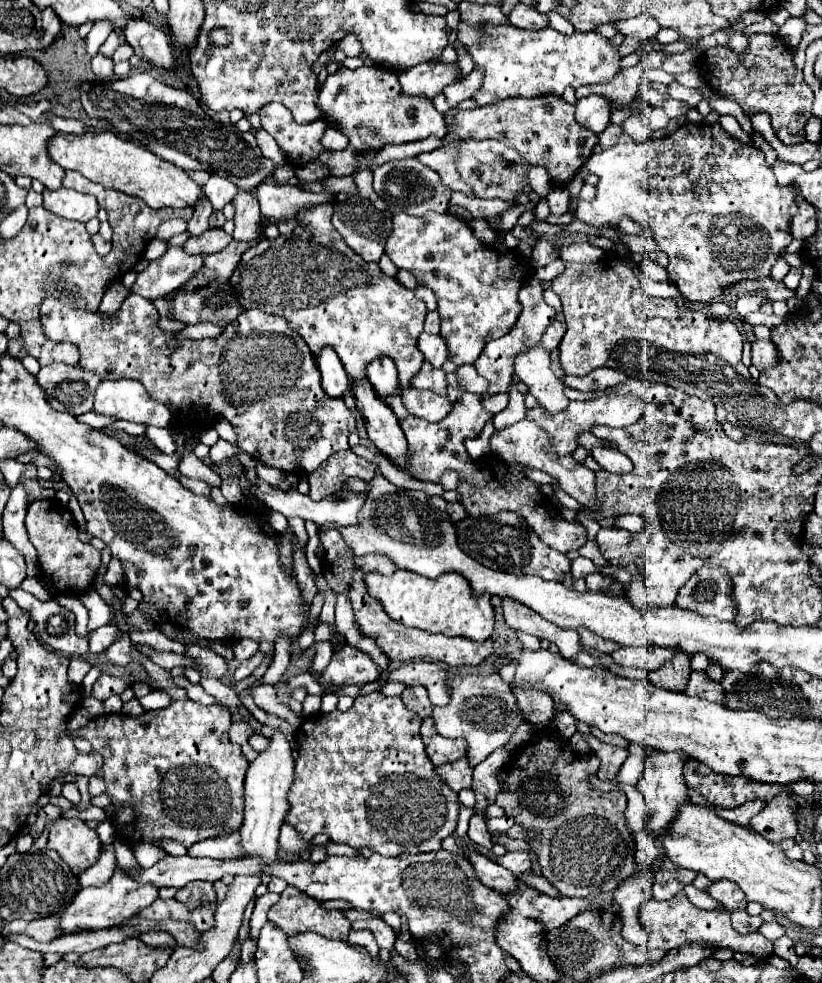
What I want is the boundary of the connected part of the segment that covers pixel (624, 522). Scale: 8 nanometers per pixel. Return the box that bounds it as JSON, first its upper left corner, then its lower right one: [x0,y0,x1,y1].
[617,514,643,532]

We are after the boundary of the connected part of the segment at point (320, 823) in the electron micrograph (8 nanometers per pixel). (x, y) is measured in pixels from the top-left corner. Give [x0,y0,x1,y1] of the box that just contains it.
[287,692,461,856]

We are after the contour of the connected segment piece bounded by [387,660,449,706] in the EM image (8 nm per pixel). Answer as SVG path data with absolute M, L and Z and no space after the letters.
M409 660L397 670L391 670L387 674L389 682L405 682L407 686L423 684L429 692L429 698L437 706L445 706L449 702L449 694L445 688L445 676L447 670L443 664L431 662L431 660Z

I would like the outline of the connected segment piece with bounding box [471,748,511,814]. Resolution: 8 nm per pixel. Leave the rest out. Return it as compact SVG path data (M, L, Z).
M499 748L493 752L493 756L487 756L483 760L483 764L479 762L475 766L475 772L473 772L473 792L477 796L477 808L475 812L477 814L485 814L485 808L489 804L495 802L495 796L499 792L499 782L495 780L495 772L499 769L499 766L503 766L509 758L511 750L505 750L505 748Z

